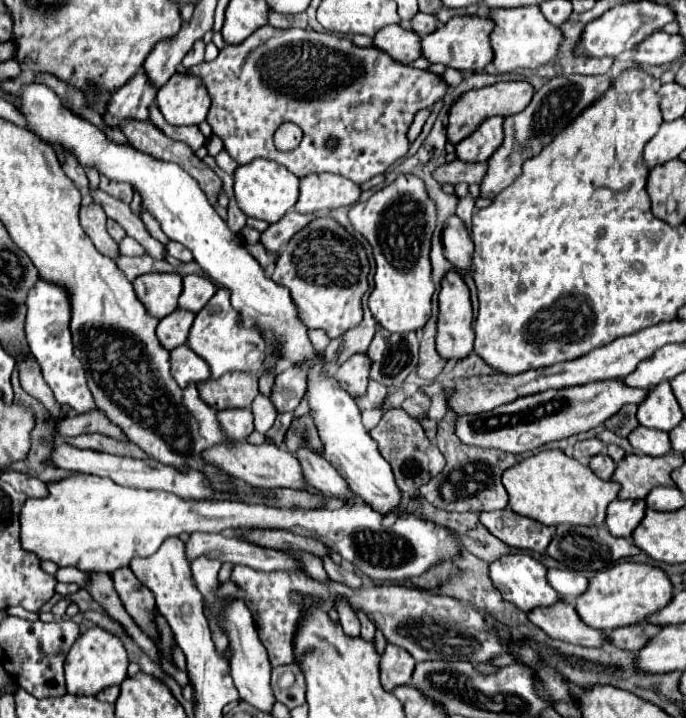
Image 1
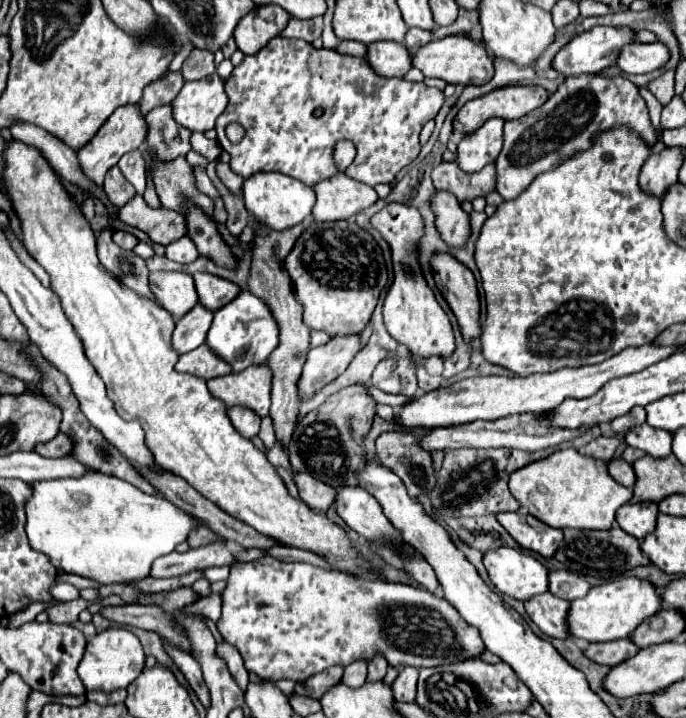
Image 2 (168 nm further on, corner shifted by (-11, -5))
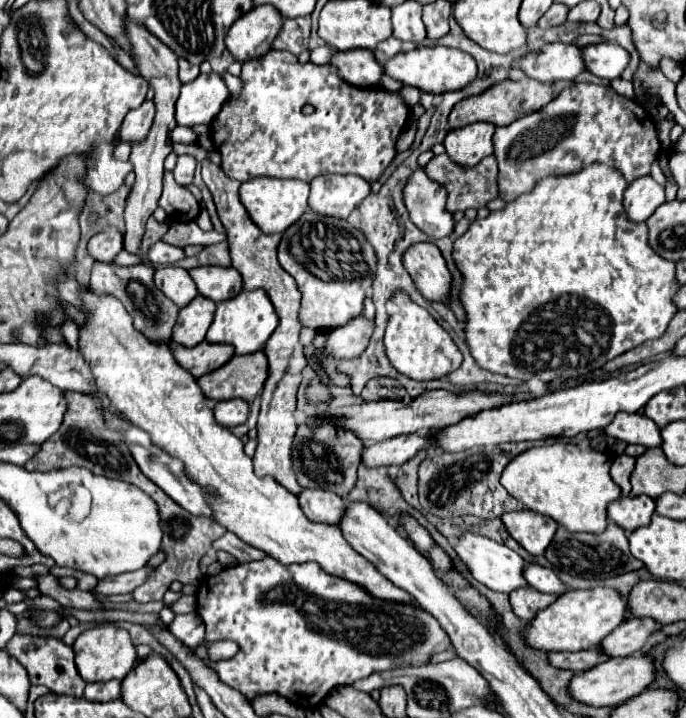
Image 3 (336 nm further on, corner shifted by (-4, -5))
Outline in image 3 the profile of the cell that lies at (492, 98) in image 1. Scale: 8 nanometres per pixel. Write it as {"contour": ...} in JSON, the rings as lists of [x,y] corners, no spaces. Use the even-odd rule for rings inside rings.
{"contour":[[[523,77],[519,81],[507,79],[503,83],[493,85],[489,91],[483,91],[481,95],[467,97],[467,99],[459,101],[449,115],[449,125],[451,125],[451,129],[459,129],[459,127],[465,127],[465,125],[475,123],[475,121],[487,121],[493,125],[509,125],[511,121],[545,107],[553,99],[553,95],[555,93],[553,93],[553,87],[549,83],[533,81],[529,77]]]}

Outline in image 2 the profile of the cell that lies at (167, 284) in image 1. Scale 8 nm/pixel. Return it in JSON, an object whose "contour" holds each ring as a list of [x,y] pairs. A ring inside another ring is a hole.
{"contour":[[[154,271],[150,273],[150,287],[156,301],[174,317],[186,315],[198,303],[194,279],[188,273]]]}

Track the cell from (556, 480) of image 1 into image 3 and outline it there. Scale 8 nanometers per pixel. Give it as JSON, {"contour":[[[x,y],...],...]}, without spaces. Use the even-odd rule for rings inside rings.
{"contour":[[[571,443],[533,447],[505,467],[501,483],[527,509],[555,519],[565,529],[601,533],[607,527],[607,505],[621,497],[621,489],[609,477],[611,461],[611,453],[579,449]]]}

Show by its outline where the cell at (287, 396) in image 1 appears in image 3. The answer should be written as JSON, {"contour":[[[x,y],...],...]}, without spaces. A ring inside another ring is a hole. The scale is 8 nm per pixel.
{"contour":[[[361,315],[357,321],[347,323],[345,327],[337,327],[329,335],[325,351],[329,351],[337,359],[339,357],[353,359],[367,349],[371,333],[373,333],[373,323]]]}

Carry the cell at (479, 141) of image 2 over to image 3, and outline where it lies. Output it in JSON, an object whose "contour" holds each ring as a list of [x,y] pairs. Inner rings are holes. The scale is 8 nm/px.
{"contour":[[[471,123],[447,133],[443,145],[447,155],[461,167],[473,167],[493,153],[493,123]]]}

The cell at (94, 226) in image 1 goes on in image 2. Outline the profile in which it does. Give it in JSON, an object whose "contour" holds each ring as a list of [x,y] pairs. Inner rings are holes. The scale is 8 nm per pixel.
{"contour":[[[102,231],[98,237],[98,259],[102,267],[122,285],[136,291],[144,299],[156,301],[148,283],[148,267],[146,261],[140,259],[134,251],[124,251],[116,243],[112,243],[112,233]]]}

